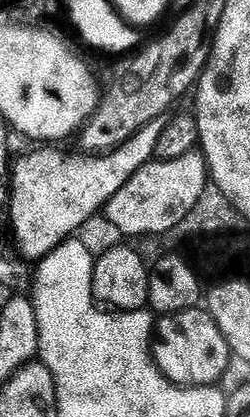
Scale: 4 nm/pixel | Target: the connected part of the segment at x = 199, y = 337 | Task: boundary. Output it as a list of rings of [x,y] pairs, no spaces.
[[[203,307],[160,316],[155,323],[151,356],[155,359],[156,367],[174,385],[189,389],[218,386],[219,380],[226,375],[227,368],[233,362],[231,348],[225,343],[225,335],[221,335],[217,323]]]

